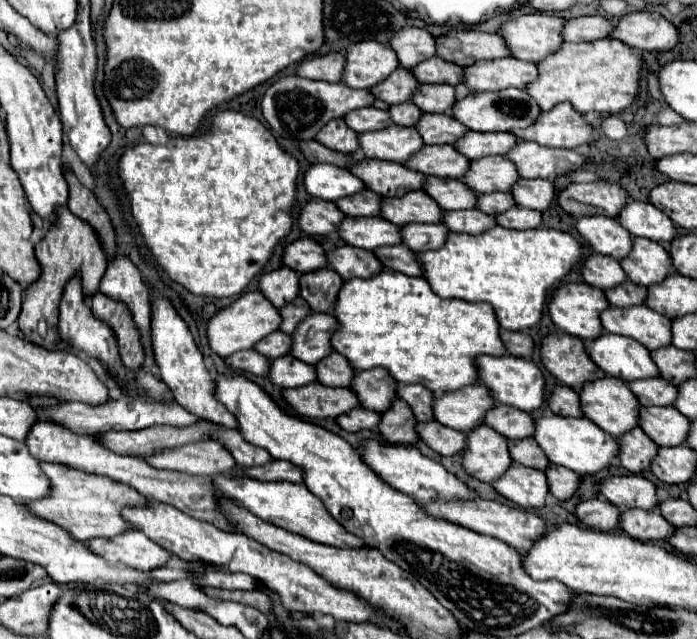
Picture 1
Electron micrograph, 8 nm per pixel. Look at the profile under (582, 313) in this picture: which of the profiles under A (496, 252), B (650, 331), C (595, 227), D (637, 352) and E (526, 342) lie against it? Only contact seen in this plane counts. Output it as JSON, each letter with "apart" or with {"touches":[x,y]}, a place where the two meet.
{"A":{"touches":[551,292]},"B":{"touches":[600,319]},"C":"apart","D":{"touches":[594,338]},"E":"apart"}

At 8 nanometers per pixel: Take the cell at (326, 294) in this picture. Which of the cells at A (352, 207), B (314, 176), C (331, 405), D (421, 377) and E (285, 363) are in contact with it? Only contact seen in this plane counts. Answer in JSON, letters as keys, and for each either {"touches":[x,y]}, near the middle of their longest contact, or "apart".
{"A":"apart","B":"apart","C":"apart","D":{"touches":[336,296]},"E":"apart"}

